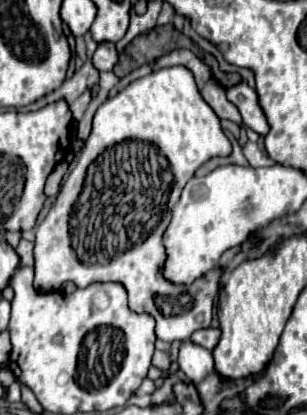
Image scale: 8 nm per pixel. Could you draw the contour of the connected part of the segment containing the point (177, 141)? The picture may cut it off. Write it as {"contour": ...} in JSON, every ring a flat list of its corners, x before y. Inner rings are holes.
{"contour":[[166,67,130,83,96,111,92,133,86,139,76,167,64,179,52,209,36,229,34,287,38,291,56,291,66,281,72,281,76,287,88,287,92,281,122,283,130,293,130,309,152,315,156,319,156,337,168,343,188,341,194,331,210,327,214,297,220,289,224,269,214,267,192,285,168,281,162,275,166,261,162,235,170,225,172,207,178,203,184,185,204,163,214,157,228,157,230,153,232,145,220,127,220,119,202,99,194,75,186,67],[150,145,158,149,160,159,172,169,172,173,168,173,172,179,166,179,166,173,156,173,158,157,146,149]]}

